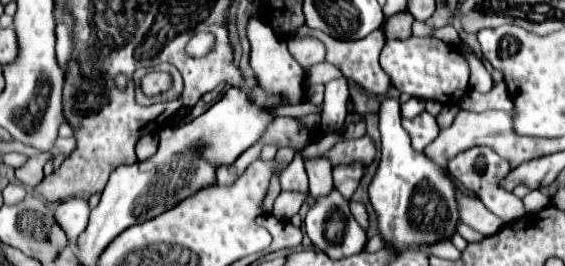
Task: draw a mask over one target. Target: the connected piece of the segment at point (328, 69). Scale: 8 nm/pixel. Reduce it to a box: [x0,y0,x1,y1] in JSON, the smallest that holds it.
[307,62,343,84]

